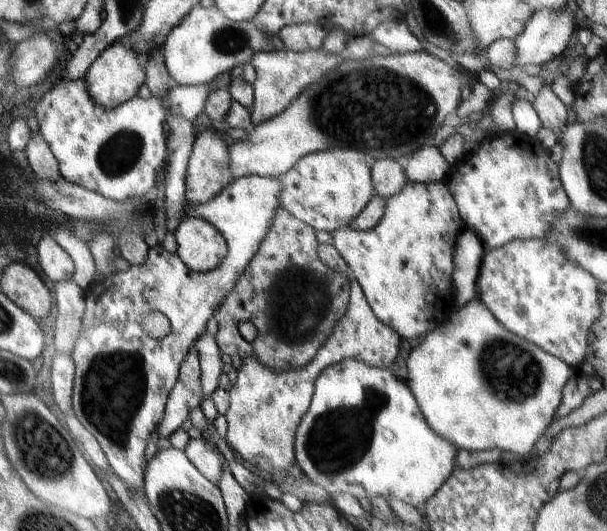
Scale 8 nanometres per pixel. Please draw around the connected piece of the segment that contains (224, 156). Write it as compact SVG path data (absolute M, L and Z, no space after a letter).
M211 129L201 131L195 137L193 150L189 157L186 176L186 202L200 205L216 197L234 180L229 166L228 146L226 139Z

